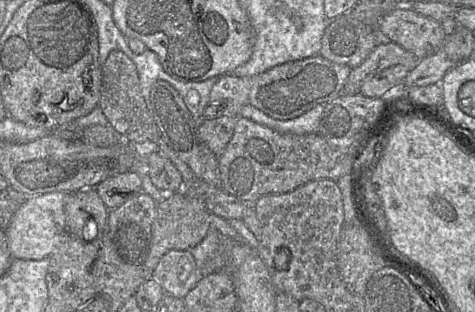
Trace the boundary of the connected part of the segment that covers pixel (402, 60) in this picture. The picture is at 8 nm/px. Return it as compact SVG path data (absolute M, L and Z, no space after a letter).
M388 42L379 44L362 64L353 68L342 90L342 95L357 95L362 84L374 75L396 65L415 69L423 60L419 55L404 47Z

